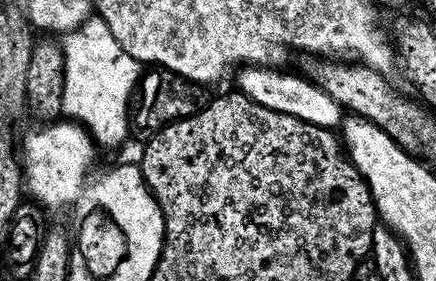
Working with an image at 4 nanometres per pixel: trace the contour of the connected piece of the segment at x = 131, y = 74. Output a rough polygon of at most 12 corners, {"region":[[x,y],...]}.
{"region":[[104,20],[65,34],[63,114],[130,135],[141,64]]}

